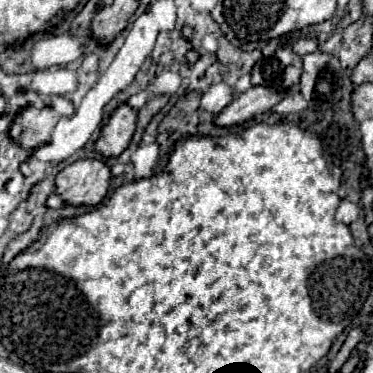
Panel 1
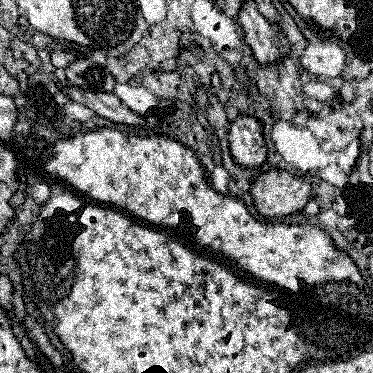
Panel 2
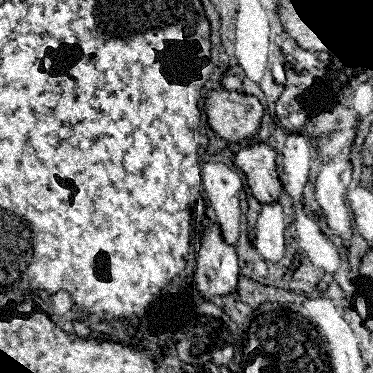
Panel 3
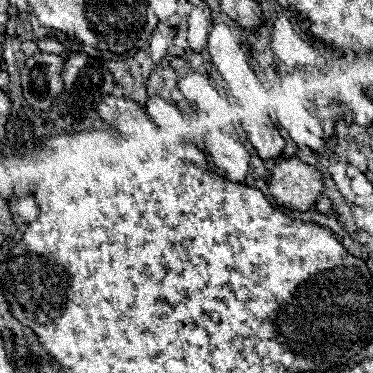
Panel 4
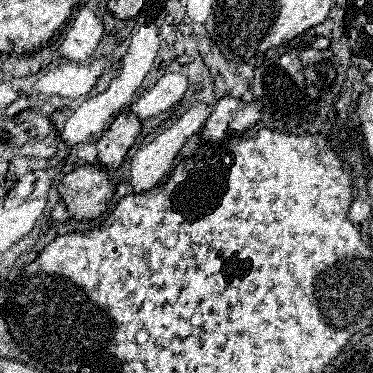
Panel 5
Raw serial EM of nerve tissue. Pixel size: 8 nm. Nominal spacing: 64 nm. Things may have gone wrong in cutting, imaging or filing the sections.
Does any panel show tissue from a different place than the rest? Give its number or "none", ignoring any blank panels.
none

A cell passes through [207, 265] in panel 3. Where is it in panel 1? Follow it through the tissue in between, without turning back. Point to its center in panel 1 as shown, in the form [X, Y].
[259, 100]

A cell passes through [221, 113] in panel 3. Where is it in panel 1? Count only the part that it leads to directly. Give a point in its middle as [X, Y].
[87, 182]

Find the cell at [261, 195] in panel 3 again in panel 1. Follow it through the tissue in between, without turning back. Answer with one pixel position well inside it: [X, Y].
[116, 135]

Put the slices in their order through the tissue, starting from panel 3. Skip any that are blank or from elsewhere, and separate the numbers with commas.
3, 5, 4, 1, 2

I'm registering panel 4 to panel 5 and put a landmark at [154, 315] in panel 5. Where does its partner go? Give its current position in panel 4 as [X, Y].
[226, 312]

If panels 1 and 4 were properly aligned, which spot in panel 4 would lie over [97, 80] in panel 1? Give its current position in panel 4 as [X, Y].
[268, 85]

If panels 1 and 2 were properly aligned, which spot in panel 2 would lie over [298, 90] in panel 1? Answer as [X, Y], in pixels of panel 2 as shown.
[67, 101]

